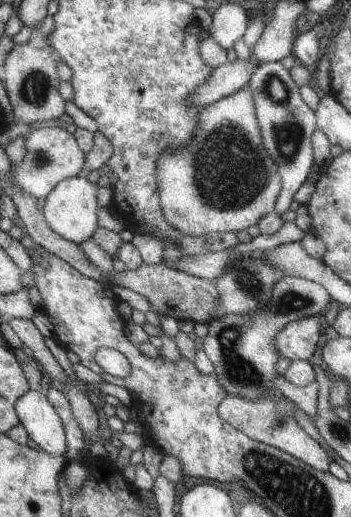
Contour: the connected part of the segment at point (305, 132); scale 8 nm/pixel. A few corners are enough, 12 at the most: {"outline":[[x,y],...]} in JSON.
{"outline":[[280,61],[246,88],[289,210],[314,165],[314,111]]}

